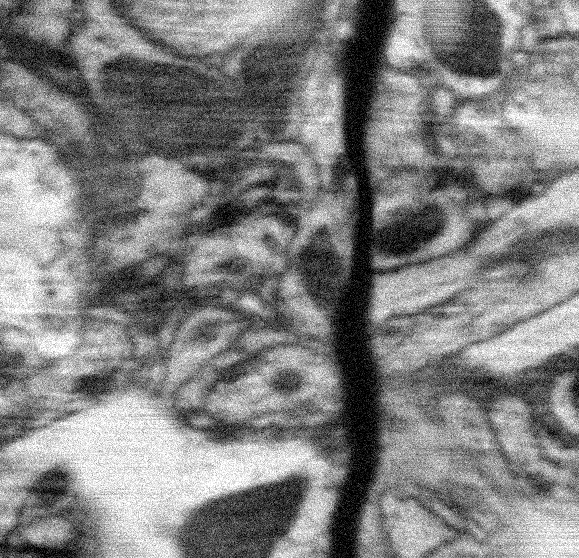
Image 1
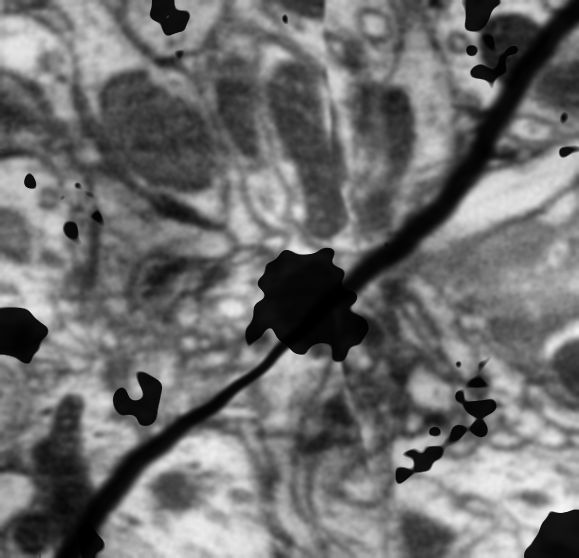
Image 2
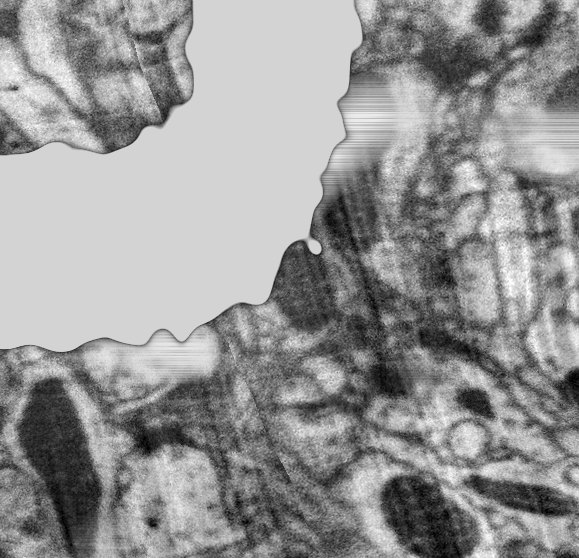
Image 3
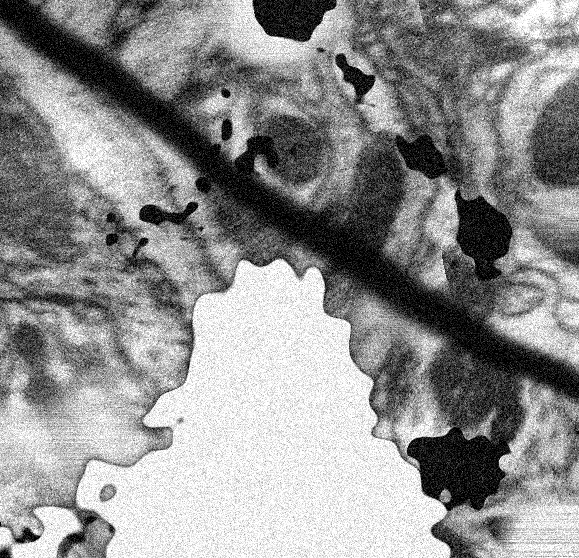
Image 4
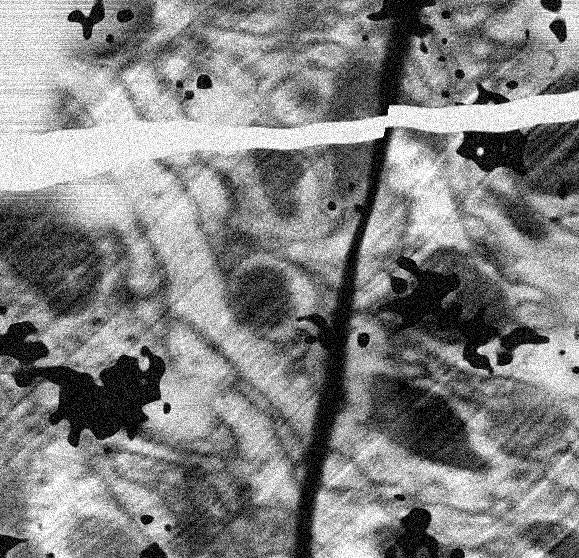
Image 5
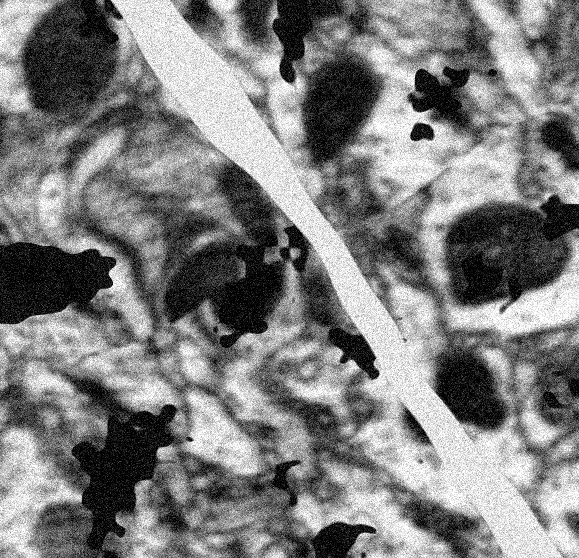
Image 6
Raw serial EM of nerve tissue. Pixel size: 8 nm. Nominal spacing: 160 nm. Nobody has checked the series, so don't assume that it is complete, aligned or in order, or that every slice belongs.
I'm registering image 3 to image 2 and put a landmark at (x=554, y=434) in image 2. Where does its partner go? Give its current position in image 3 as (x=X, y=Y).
(x=563, y=444)

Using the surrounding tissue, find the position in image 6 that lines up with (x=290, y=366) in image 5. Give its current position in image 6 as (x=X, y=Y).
(x=256, y=361)

